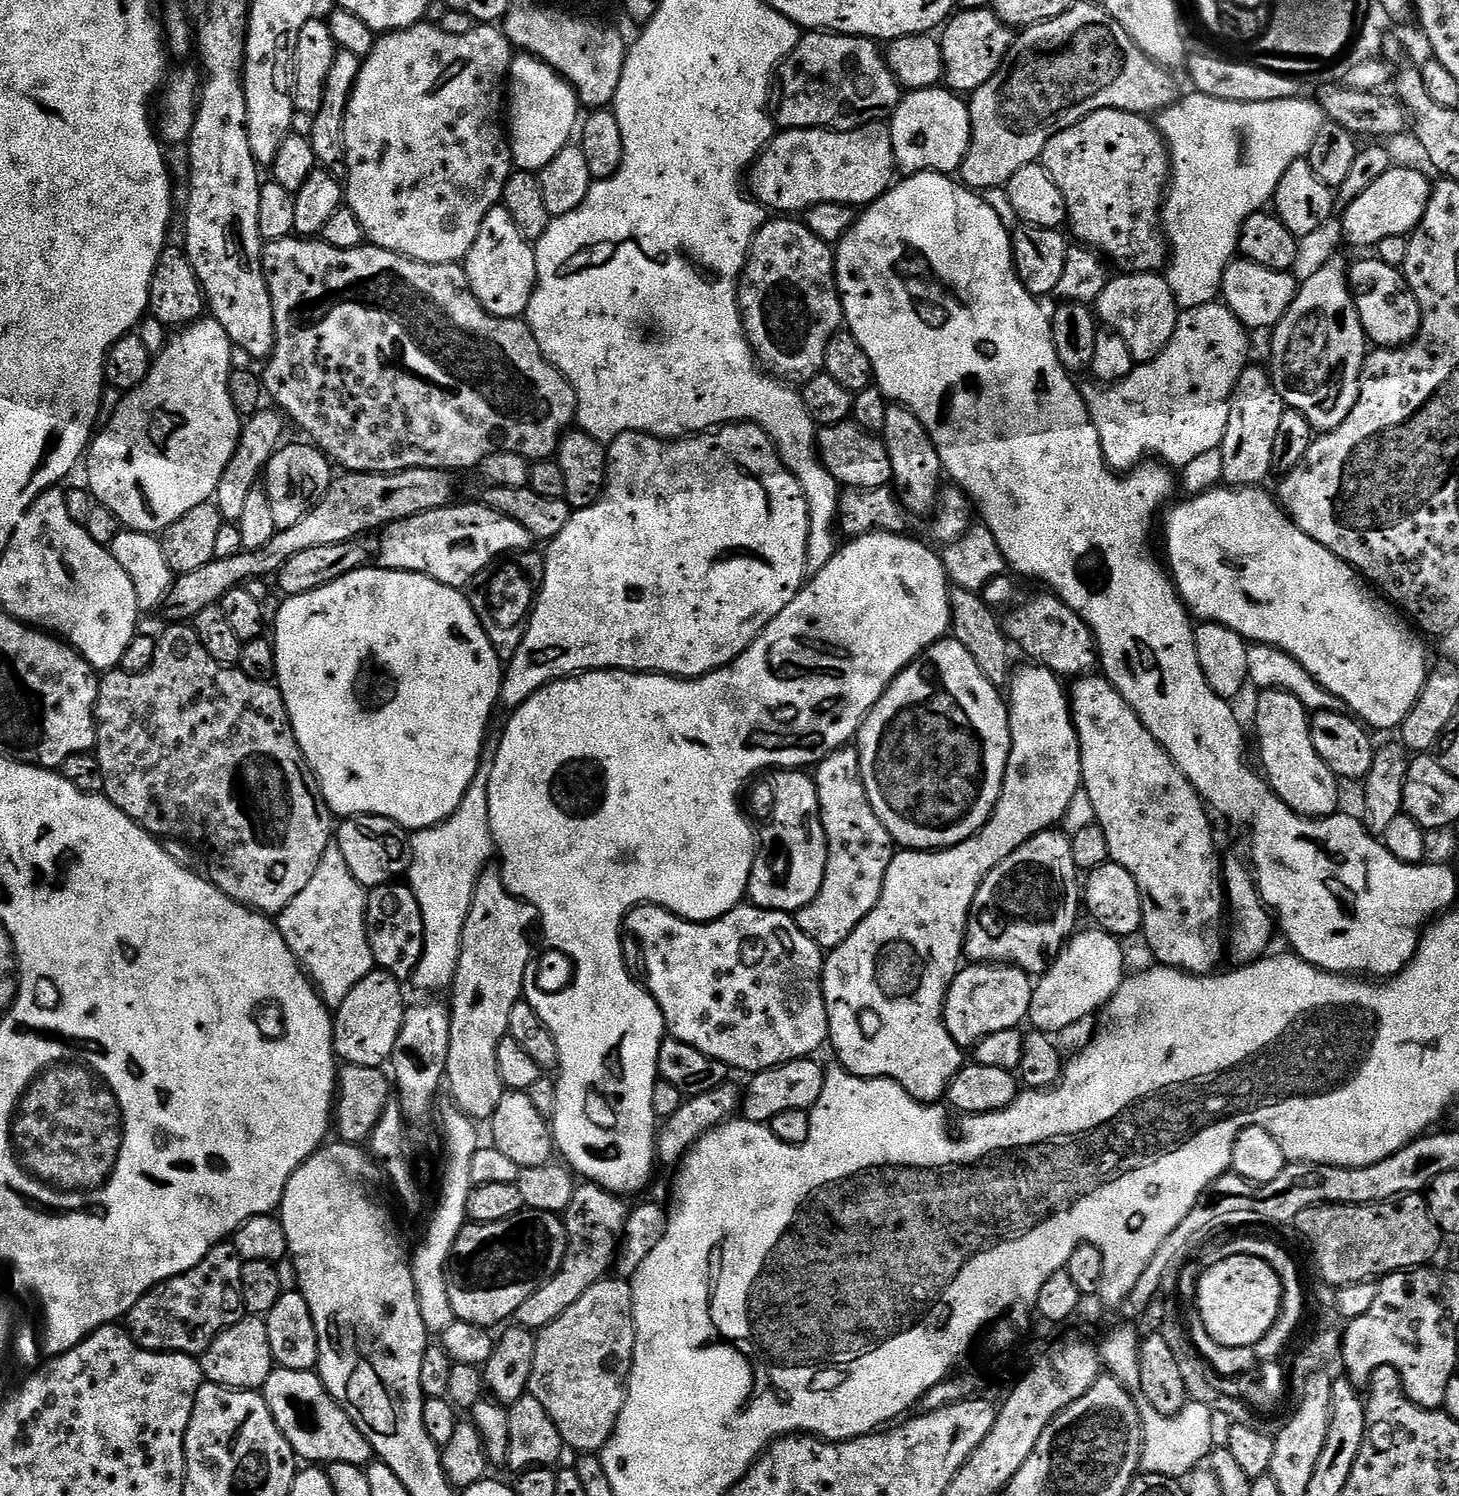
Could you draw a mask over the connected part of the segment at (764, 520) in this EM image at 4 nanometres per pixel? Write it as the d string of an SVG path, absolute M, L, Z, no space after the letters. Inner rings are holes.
M743 422L725 424L715 430L709 430L703 434L693 434L687 438L676 438L671 442L658 436L649 436L646 432L627 432L621 436L615 436L607 445L607 450L608 481L604 484L604 492L600 496L600 500L594 502L588 508L575 509L570 522L566 522L565 528L562 529L562 534L558 534L558 538L554 538L547 545L548 553L544 556L544 576L542 572L542 579L538 584L538 595L532 606L532 615L528 617L528 629L522 638L522 646L518 646L518 654L514 654L514 658L507 661L504 680L500 684L500 704L503 707L508 707L508 710L515 710L522 702L526 702L526 698L530 698L535 694L543 684L553 684L555 680L567 680L568 677L578 676L582 672L602 672L605 670L650 672L661 676L675 676L685 680L695 680L698 676L717 672L719 668L724 668L732 661L738 659L756 641L758 634L763 628L774 618L778 618L778 614L782 614L782 610L786 610L786 606L790 606L790 602L794 602L794 598L800 593L800 589L806 583L806 573L808 572L808 567L806 566L808 503L802 494L802 486L798 486L794 474L790 474L788 467L780 461L780 455L778 455L776 448L772 445L772 439L758 425Z

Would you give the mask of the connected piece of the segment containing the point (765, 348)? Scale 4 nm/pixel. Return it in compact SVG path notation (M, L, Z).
M772 219L758 230L748 251L748 261L740 276L740 317L760 367L785 382L803 382L824 372L826 346L830 346L830 338L844 324L844 307L836 288L836 257L833 245L822 242L799 219Z

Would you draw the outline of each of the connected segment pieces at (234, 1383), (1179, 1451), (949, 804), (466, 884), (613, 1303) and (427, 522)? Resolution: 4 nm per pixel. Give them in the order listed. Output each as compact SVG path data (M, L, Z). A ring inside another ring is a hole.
M251 1314L241 1316L234 1326L218 1333L214 1342L210 1342L208 1349L199 1357L199 1362L203 1379L207 1383L241 1390L263 1389L274 1367L267 1319Z
M1143 1397L1137 1399L1137 1404L1143 1426L1143 1450L1140 1452L1140 1469L1143 1473L1162 1474L1180 1480L1212 1454L1216 1446L1216 1414L1209 1406L1190 1400L1178 1414L1167 1416L1158 1414L1158 1410Z
M945 638L936 644L931 644L924 653L911 660L907 668L903 668L892 680L890 687L878 698L878 702L868 712L864 725L858 733L858 747L860 749L860 765L862 766L862 778L866 786L866 794L870 798L870 806L874 806L874 814L890 830L893 841L904 850L939 850L952 848L955 844L961 844L975 836L982 826L991 818L994 806L1002 794L1002 782L1006 774L1006 766L1012 749L1012 735L1010 734L1010 722L1008 721L1008 706L1001 689L996 688L978 670L978 662L970 658L966 646L962 646L954 638Z
M485 747L480 769L462 802L458 802L458 810L441 824L421 828L411 837L412 864L406 873L406 883L414 898L418 898L424 923L424 949L418 953L417 960L420 961L414 964L414 980L416 976L417 986L425 988L428 994L440 994L443 988L445 991L452 987L462 946L462 926L466 926L472 891L481 872L491 861L488 859L494 856L488 783L495 757L495 747Z
M624 1278L598 1281L566 1314L539 1329L528 1395L542 1402L565 1445L576 1454L599 1453L611 1438L624 1405L635 1345L632 1286Z
M479 502L459 504L430 510L426 514L388 525L379 533L379 567L395 572L426 574L446 586L463 589L474 578L474 574L492 561L509 554L527 553L527 548L533 547L531 534L518 522Z

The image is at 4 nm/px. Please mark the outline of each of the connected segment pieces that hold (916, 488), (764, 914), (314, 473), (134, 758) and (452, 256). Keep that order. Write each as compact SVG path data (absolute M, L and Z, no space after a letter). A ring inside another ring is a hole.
M889 406L886 410L886 426L882 433L886 450L890 454L892 467L891 487L903 505L905 511L913 517L924 516L937 507L942 491L942 469L938 450L928 437L927 430L918 422L909 408Z
M637 904L628 911L624 918L622 939L624 942L624 960L629 969L642 981L648 993L658 1002L658 1010L662 1010L662 1018L667 1035L678 1042L686 1042L694 1046L694 1050L702 1050L710 1058L718 1058L730 1070L736 1068L740 1072L755 1074L765 1072L767 1068L773 1068L779 1064L785 1064L791 1060L803 1060L811 1057L820 1047L825 1047L829 1039L828 1011L824 1001L824 962L825 953L811 940L796 924L795 919L787 912L771 912L768 908L755 906L738 906L730 910L718 920L697 922L683 920L681 916L675 916L667 908L661 908L658 904Z
M285 443L277 448L266 469L270 511L274 514L277 529L289 528L294 526L294 522L306 518L306 514L322 499L334 479L334 468L328 457L311 443L303 443Z
M172 622L164 633L159 633L154 650L154 662L146 670L138 674L130 674L123 670L113 670L103 673L100 682L100 693L96 703L96 746L95 754L102 766L102 775L106 777L103 795L122 814L126 814L135 824L140 824L147 832L157 838L165 838L172 842L179 842L193 849L201 848L208 852L207 879L216 887L237 900L240 904L247 904L257 912L265 914L279 914L310 882L314 870L318 870L318 862L322 862L322 854L326 854L329 844L334 840L334 817L320 793L316 784L316 776L312 767L304 761L302 750L296 741L288 711L279 687L272 682L258 682L254 678L246 678L239 667L219 664L206 654L206 646L198 642L195 627L188 622Z
M421 22L409 28L399 28L396 32L383 33L370 54L363 57L360 73L350 94L350 102L346 106L344 166L348 181L345 179L342 187L346 206L354 214L354 218L358 218L358 226L362 226L365 241L371 247L390 250L423 264L460 264L467 256L470 246L474 246L474 238L478 238L478 230L482 230L486 214L503 201L504 187L514 171L510 140L501 120L502 105L506 100L504 87L514 49L504 37L503 31L496 26L474 26L470 34L446 34L435 23L428 23Z

